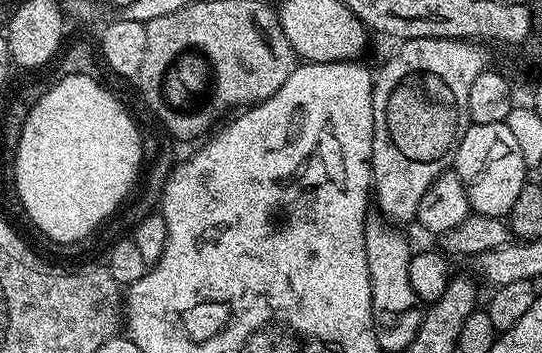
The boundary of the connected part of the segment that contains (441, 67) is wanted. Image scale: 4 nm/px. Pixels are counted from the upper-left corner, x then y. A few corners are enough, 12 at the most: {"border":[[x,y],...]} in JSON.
{"border":[[412,39],[377,70],[372,197],[413,222],[472,122],[481,44]]}

